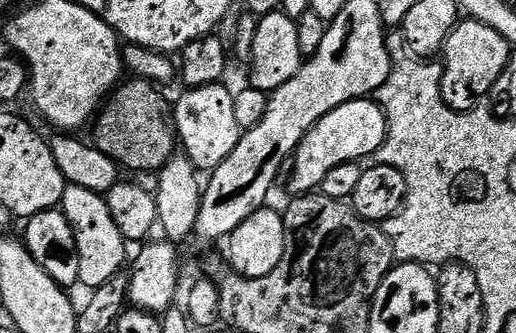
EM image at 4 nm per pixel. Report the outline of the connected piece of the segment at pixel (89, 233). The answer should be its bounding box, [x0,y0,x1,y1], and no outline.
[61,185,129,291]

